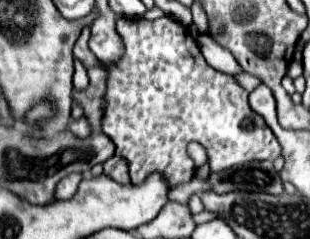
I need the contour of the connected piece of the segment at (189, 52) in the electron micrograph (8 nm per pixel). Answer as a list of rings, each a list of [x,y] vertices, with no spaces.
[[[118,17],[116,29],[124,41],[124,55],[116,65],[104,65],[108,69],[108,85],[104,95],[102,131],[114,141],[116,155],[128,161],[134,185],[144,183],[152,173],[160,173],[168,187],[176,187],[174,183],[186,183],[174,179],[190,179],[186,177],[186,145],[190,141],[198,141],[206,149],[212,171],[222,171],[246,161],[274,161],[282,155],[282,147],[270,127],[250,109],[248,91],[234,77],[218,73],[206,63],[198,43],[186,33],[182,23],[170,17],[154,21],[130,21]]]

